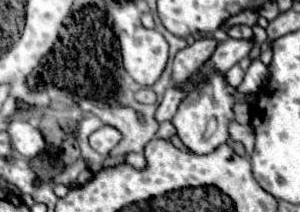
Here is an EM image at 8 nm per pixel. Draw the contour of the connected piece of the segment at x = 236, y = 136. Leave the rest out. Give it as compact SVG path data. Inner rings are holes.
M236 121L228 123L228 133L232 141L240 141L246 147L246 153L250 155L254 149L254 131L248 125L238 125Z

